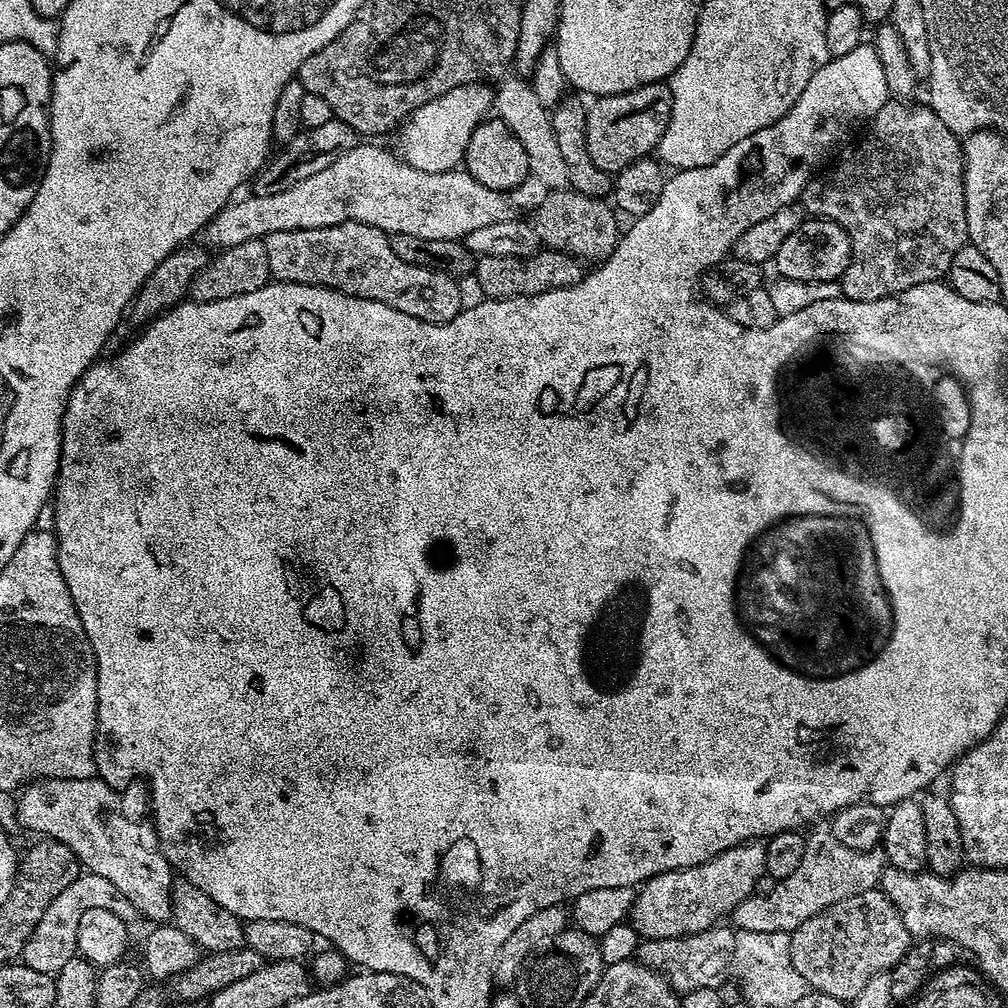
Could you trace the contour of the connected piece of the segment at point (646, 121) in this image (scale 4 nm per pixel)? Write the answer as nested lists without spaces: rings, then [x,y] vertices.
[[[664,82],[647,84],[622,94],[601,96],[593,99],[591,103],[587,105],[586,150],[590,150],[590,158],[594,161],[594,166],[610,174],[617,174],[635,160],[651,157],[659,149],[662,134],[666,134],[666,126],[672,117],[672,89]]]

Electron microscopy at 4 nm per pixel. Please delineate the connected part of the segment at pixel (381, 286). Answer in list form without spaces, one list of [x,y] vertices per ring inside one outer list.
[[[351,220],[321,228],[272,232],[264,237],[263,242],[273,281],[332,288],[363,300],[372,300],[376,296],[440,296],[444,302],[444,314],[450,317],[454,310],[462,310],[457,277],[402,262],[402,258],[390,250],[388,238],[389,233],[380,228]]]

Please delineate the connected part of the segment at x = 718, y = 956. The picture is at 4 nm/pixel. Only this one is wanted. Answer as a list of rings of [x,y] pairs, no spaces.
[[[717,926],[707,928],[693,936],[682,938],[658,938],[657,940],[641,939],[635,959],[642,966],[654,970],[660,976],[665,976],[674,991],[678,994],[690,990],[721,987],[724,979],[729,979],[732,972],[732,959],[734,958],[734,942],[736,932],[731,927]]]

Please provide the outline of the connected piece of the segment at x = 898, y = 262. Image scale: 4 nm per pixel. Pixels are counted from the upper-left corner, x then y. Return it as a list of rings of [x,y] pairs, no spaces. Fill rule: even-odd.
[[[896,98],[889,99],[888,103],[882,106],[882,110],[878,110],[878,114],[868,121],[863,129],[864,137],[857,142],[856,149],[846,153],[829,172],[821,171],[813,175],[802,190],[798,201],[809,217],[833,220],[835,224],[842,226],[842,230],[846,230],[850,238],[852,261],[850,266],[846,266],[844,275],[839,279],[840,290],[843,299],[846,300],[870,302],[878,298],[897,296],[899,292],[910,290],[910,286],[922,286],[922,282],[943,281],[950,270],[950,262],[954,262],[954,254],[958,254],[961,246],[969,243],[966,226],[966,198],[964,197],[964,149],[961,137],[955,136],[950,126],[946,126],[946,122],[942,122],[942,118],[938,118],[938,114],[934,114],[931,108],[927,106],[907,108],[904,104],[907,103]]]

